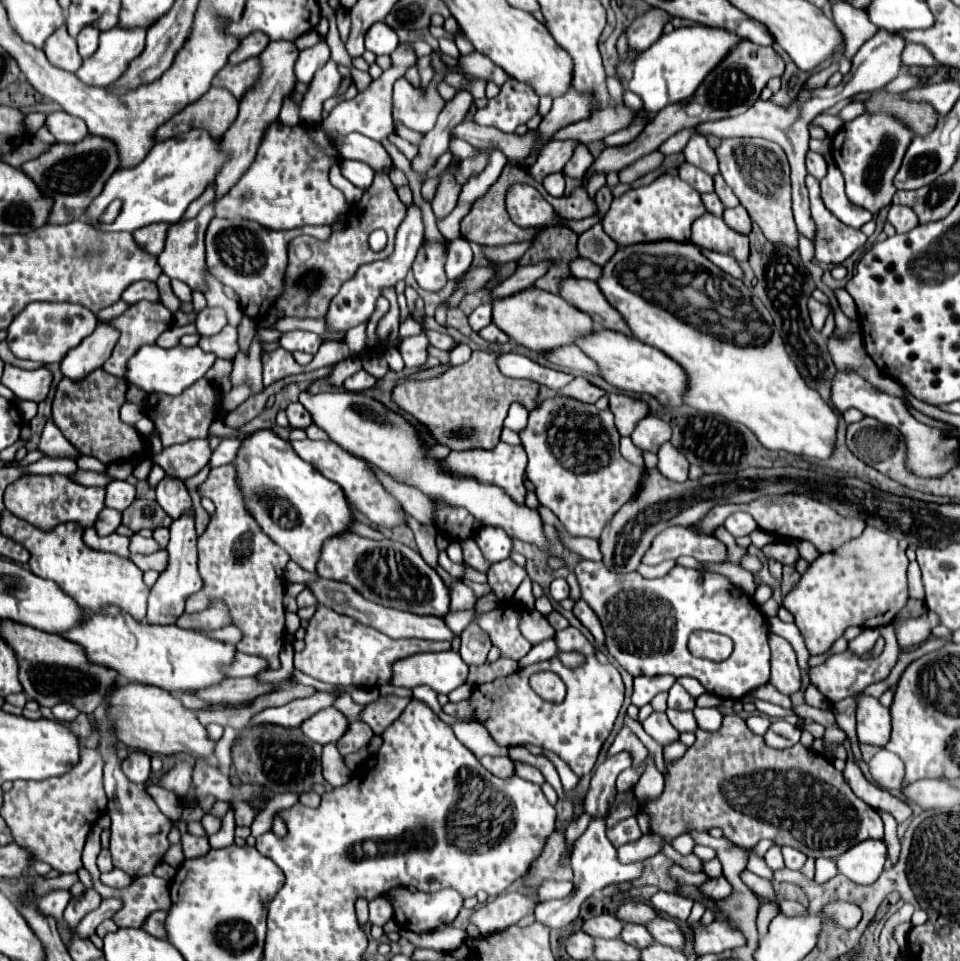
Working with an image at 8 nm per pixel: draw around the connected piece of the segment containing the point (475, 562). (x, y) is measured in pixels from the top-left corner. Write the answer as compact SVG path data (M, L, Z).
M471 539L471 541L461 541L461 547L463 547L463 557L465 557L465 563L481 573L487 573L487 569L491 567L491 563L483 557L481 549L477 547L477 543Z

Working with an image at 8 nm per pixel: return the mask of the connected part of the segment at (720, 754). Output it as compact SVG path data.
M725 715L717 733L699 729L697 741L687 749L683 761L667 769L663 795L643 805L651 815L651 833L663 835L667 841L685 833L687 827L697 831L719 827L725 839L745 849L755 847L761 839L771 839L781 847L795 847L813 859L835 859L865 839L883 839L883 821L879 813L851 791L843 773L837 771L825 755L801 743L789 749L773 749L765 743L765 737L753 735L739 715Z

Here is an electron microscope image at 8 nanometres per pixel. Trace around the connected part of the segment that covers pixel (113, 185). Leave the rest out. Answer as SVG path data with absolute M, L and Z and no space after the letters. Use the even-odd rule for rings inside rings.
M197 129L185 135L179 135L167 143L153 145L153 149L147 153L147 157L139 165L117 169L117 173L111 175L101 195L95 197L91 205L87 207L85 223L103 233L113 233L113 231L133 233L153 223L177 223L181 221L189 203L193 203L205 191L207 183L215 179L219 165L223 165L219 143L211 141L207 133L197 131ZM115 199L123 203L119 217L113 223L101 223L99 217Z

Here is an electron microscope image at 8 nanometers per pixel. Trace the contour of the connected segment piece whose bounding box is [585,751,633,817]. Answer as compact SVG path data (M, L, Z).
M621 751L611 759L605 759L593 779L591 779L591 787L585 795L585 811L591 815L605 815L609 811L609 807L615 803L617 797L617 789L615 789L615 779L621 771L629 769L633 765L633 755L629 751Z

